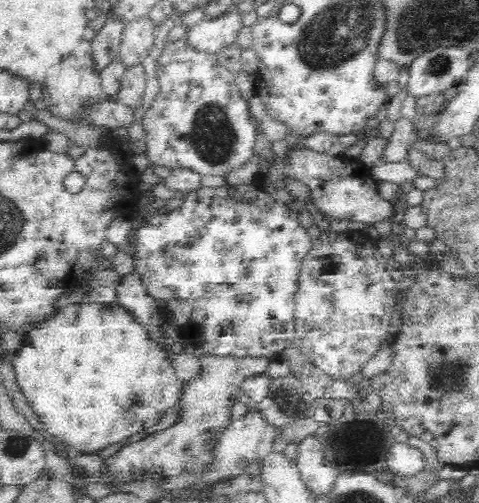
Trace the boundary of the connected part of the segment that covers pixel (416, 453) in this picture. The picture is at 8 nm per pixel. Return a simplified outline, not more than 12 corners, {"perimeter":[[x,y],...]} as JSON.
{"perimeter":[[396,441],[386,464],[400,476],[428,468],[420,449]]}

